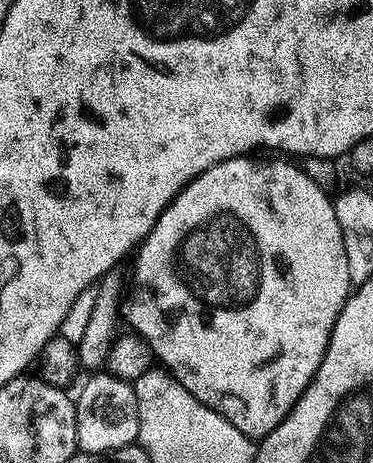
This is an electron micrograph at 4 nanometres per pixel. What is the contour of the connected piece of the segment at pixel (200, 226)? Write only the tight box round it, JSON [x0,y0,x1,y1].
[122,156,354,438]

